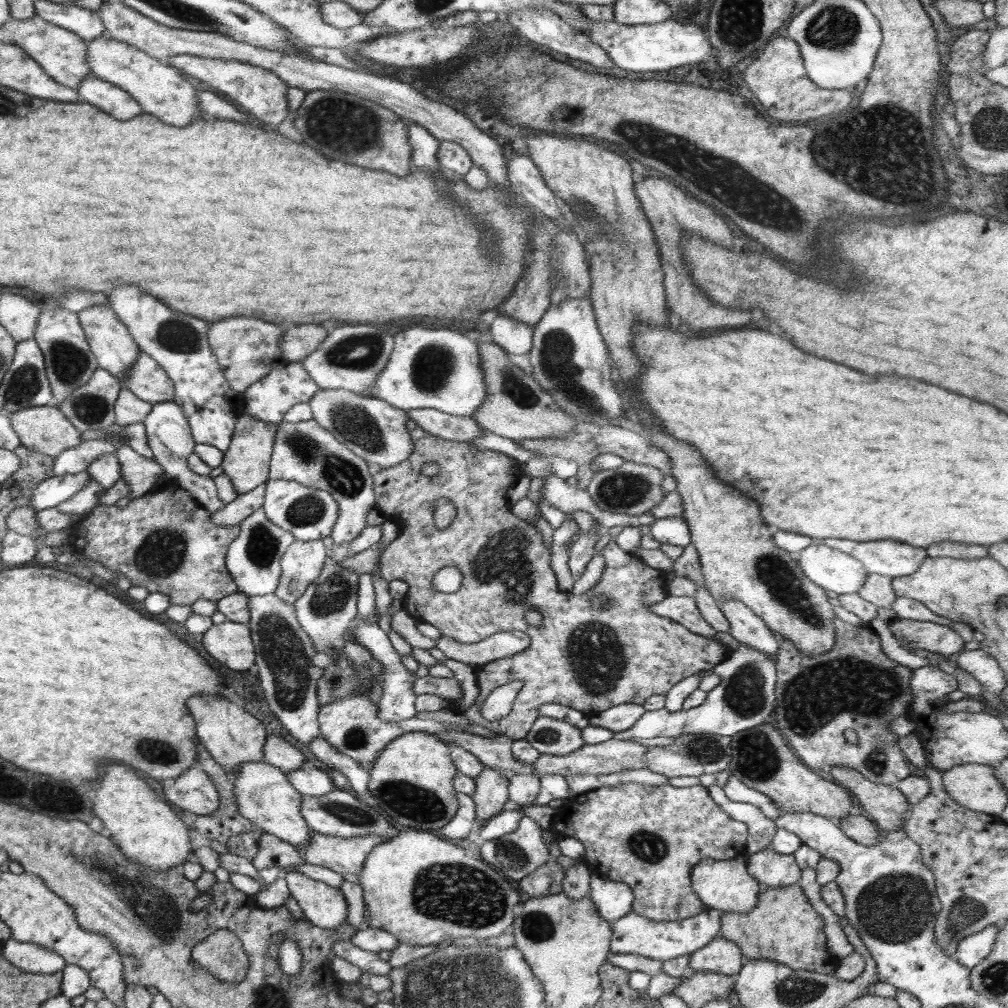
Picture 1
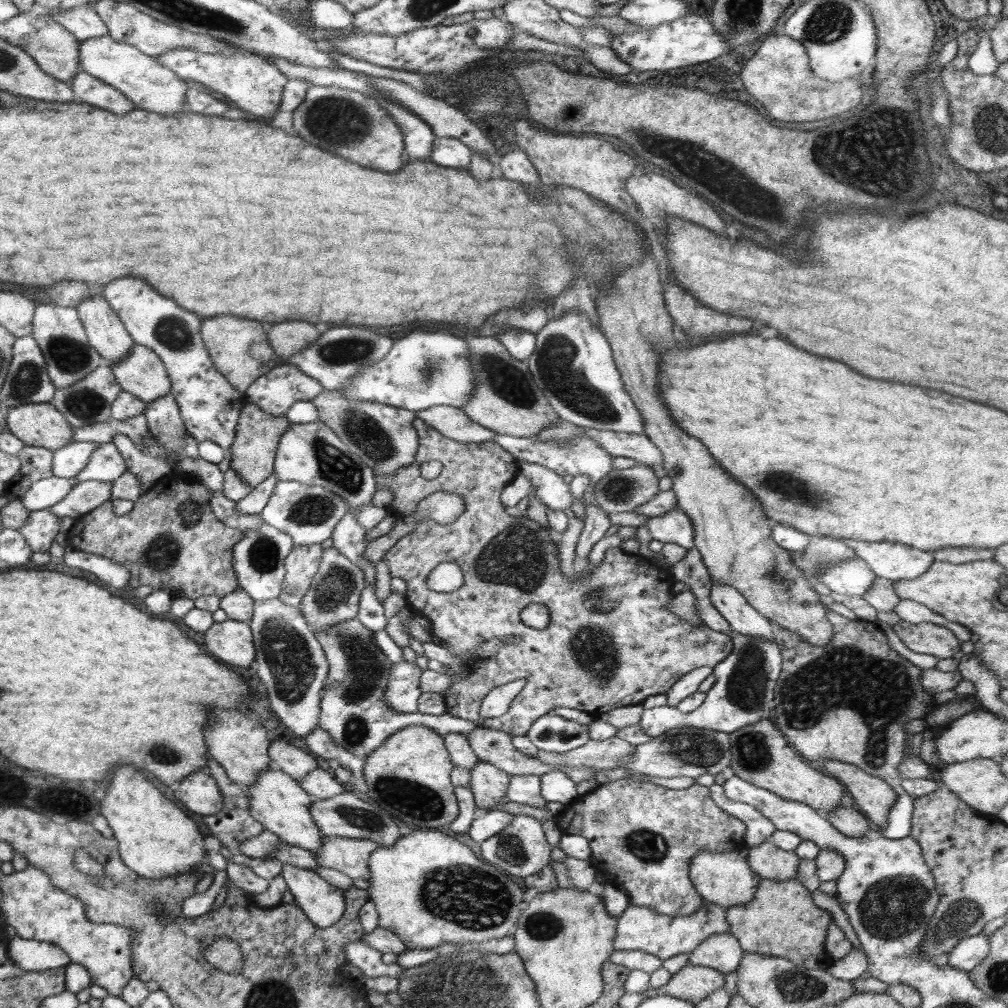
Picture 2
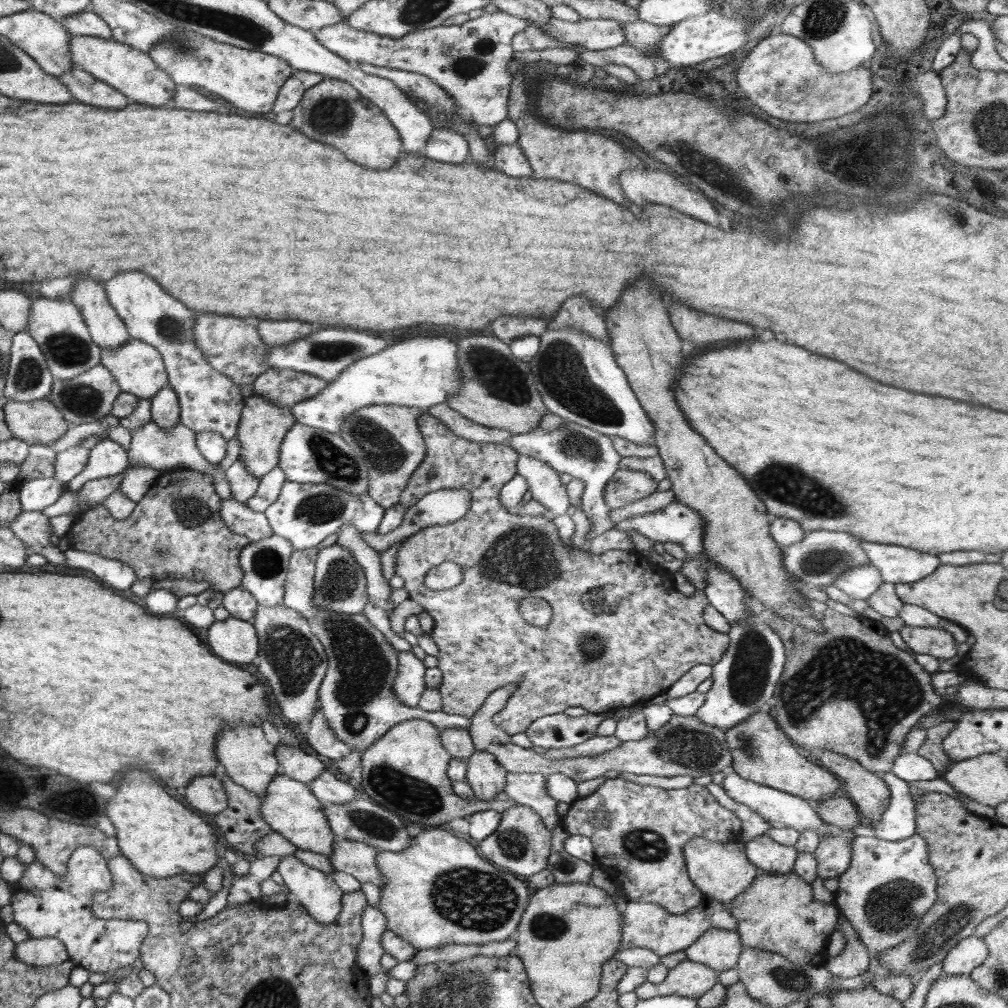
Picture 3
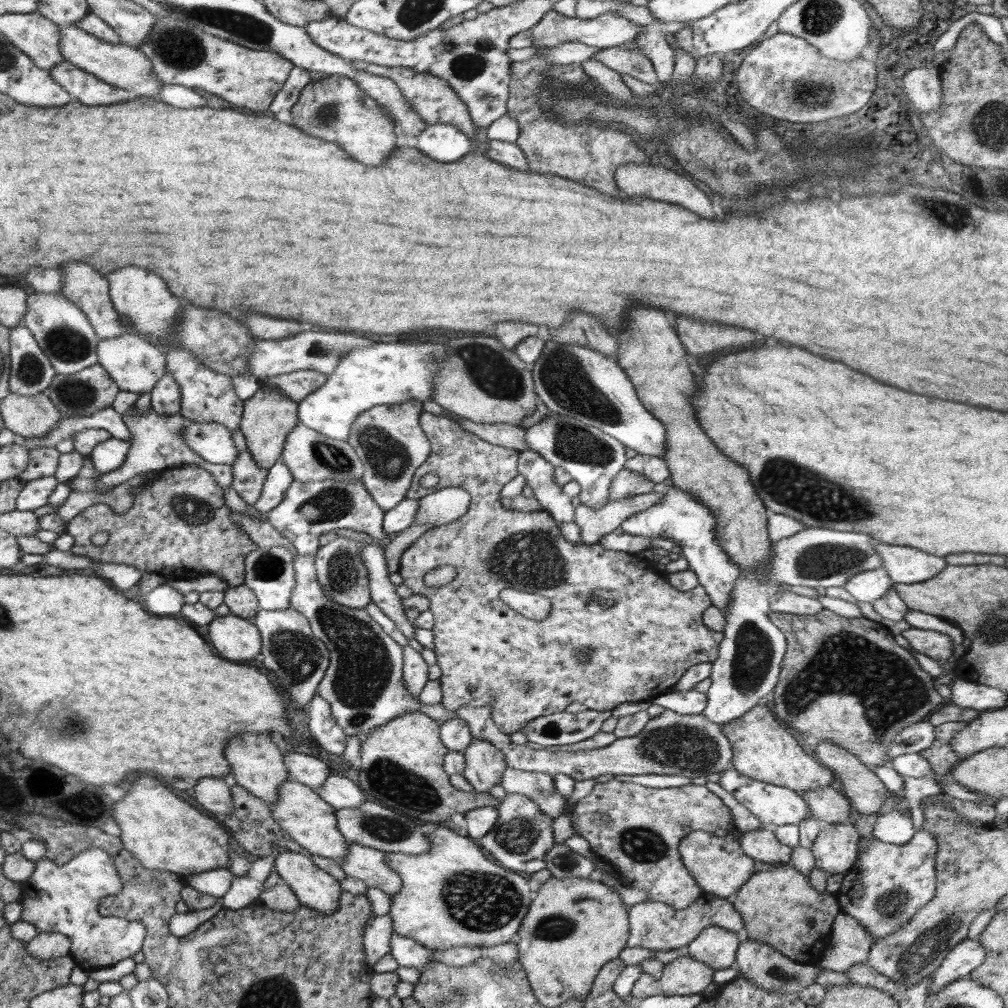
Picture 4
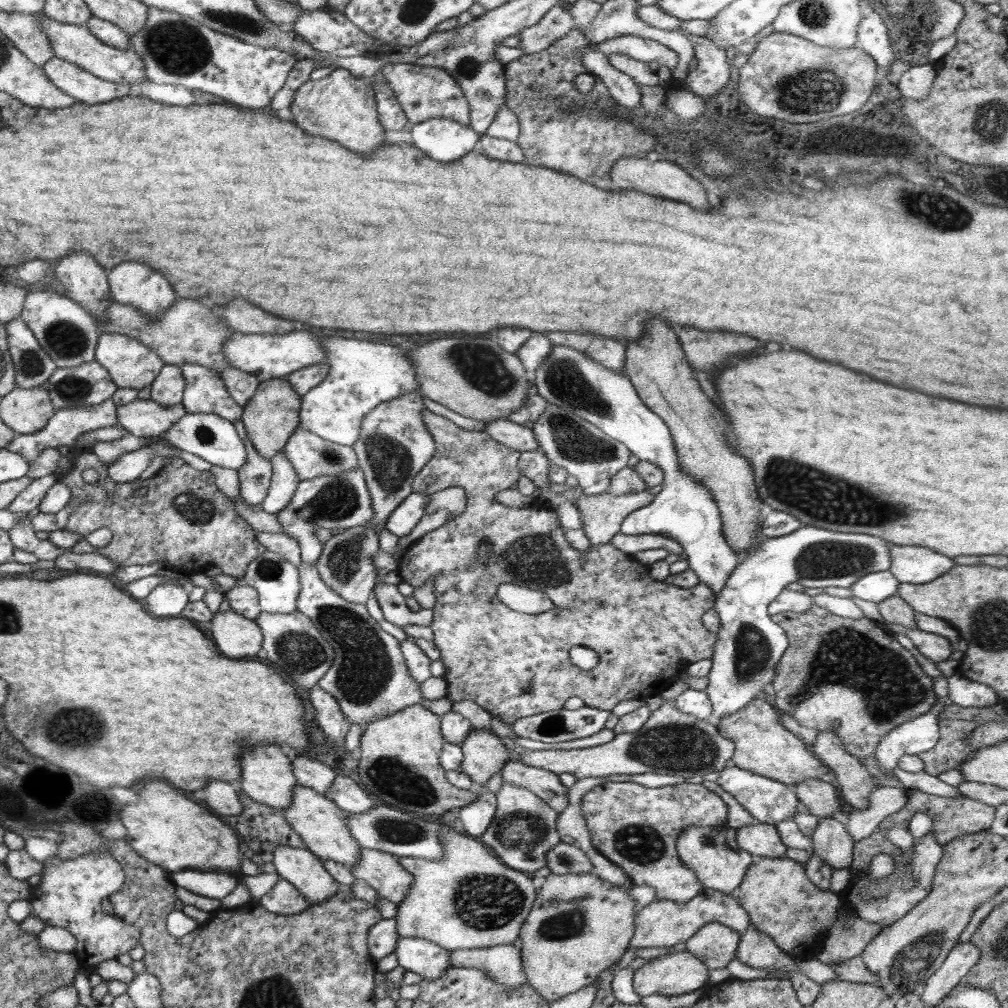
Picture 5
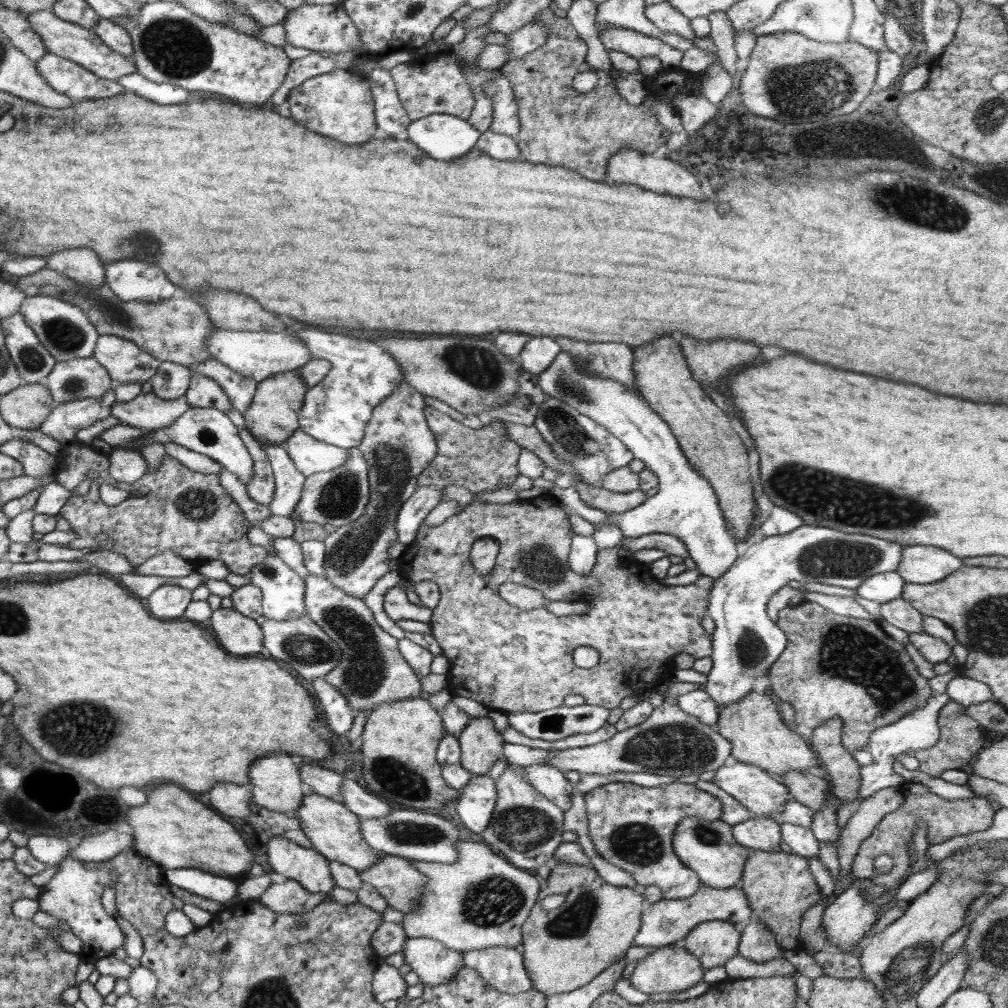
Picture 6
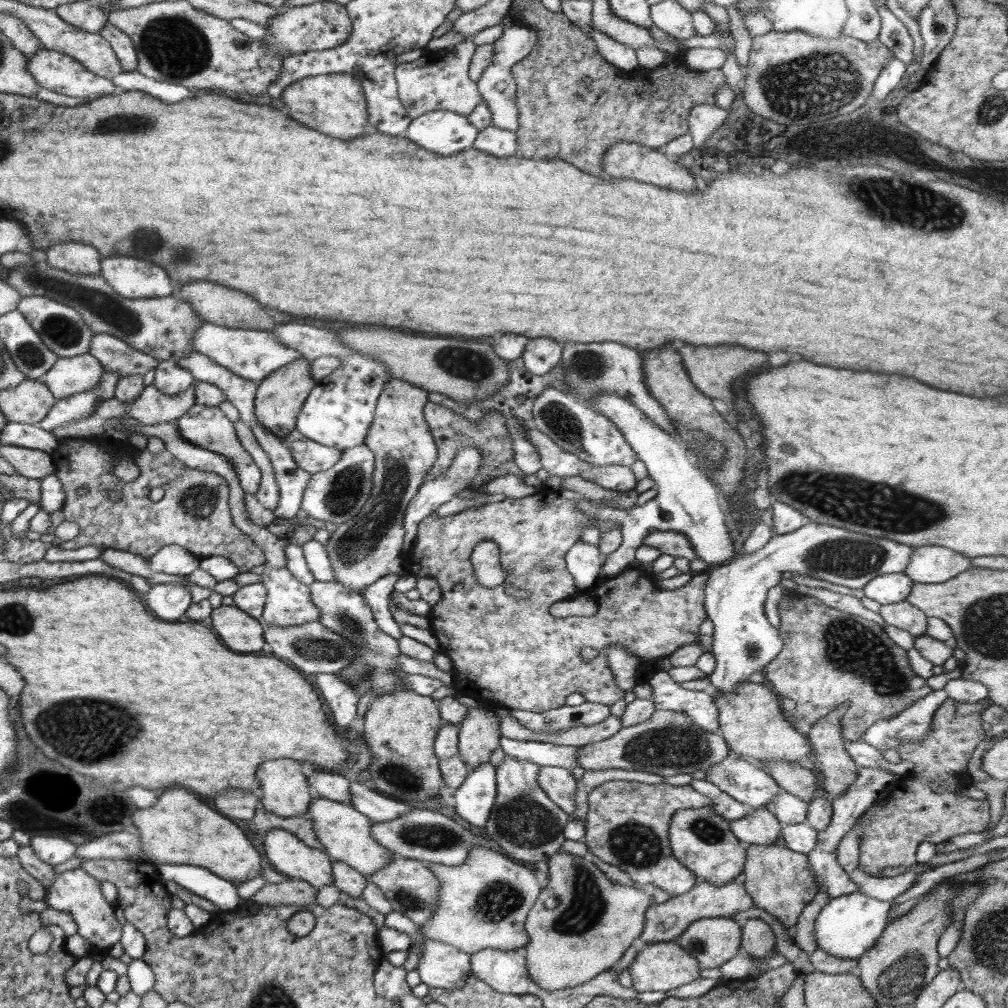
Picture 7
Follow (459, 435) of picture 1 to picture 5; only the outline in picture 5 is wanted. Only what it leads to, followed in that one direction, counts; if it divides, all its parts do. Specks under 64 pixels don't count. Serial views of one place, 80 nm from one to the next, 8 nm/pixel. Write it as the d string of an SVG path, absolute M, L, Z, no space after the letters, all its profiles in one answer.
M498 419L490 421L483 426L483 431L487 432L496 442L522 451L540 451L539 444L535 441L533 430L526 426L520 426L508 419Z

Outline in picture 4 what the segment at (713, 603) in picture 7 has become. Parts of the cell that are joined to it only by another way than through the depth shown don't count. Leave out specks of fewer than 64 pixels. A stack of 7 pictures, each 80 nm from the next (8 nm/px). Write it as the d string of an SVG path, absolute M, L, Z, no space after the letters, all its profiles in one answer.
M808 528L797 532L790 538L784 538L772 543L772 556L769 564L757 568L749 574L740 575L732 591L731 603L725 610L725 627L723 639L718 649L718 656L712 662L710 680L711 685L707 692L707 705L702 715L720 726L740 716L760 704L762 698L770 697L774 687L778 684L781 664L787 651L787 640L784 633L769 619L769 603L778 598L780 584L792 586L810 586L810 588L830 588L830 586L843 586L852 576L859 572L883 567L880 555L875 549L875 538L862 532L842 532L829 528Z

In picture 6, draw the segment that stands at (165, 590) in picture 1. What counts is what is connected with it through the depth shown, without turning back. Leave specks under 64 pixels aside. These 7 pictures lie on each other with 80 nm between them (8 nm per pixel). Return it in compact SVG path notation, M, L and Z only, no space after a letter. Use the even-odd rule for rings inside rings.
M78 440L67 442L61 445L55 457L58 460L54 472L55 481L71 492L59 515L66 519L72 527L71 530L78 534L78 538L68 544L70 548L111 550L125 556L128 562L138 565L162 554L164 550L176 550L176 554L196 567L207 560L219 560L230 572L240 576L248 575L251 568L268 555L263 546L249 541L247 532L252 524L245 519L236 501L220 486L219 477L214 473L194 472L166 454L158 469L147 471L132 484L118 484L108 473L109 455L92 448L91 445ZM88 472L96 472L98 478L92 481L87 494L72 493ZM100 484L120 487L120 490L126 490L129 495L118 505L106 505L100 499ZM142 486L148 488L148 493L136 495L136 490ZM100 532L108 534L108 539L102 544L94 540Z

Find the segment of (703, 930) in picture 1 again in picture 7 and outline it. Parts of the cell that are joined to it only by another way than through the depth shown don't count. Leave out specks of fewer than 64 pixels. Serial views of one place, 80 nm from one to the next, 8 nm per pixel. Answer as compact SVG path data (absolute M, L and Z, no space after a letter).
M695 877L694 886L683 895L672 897L666 902L650 905L645 912L645 923L639 939L646 944L670 942L678 938L689 924L701 918L732 918L737 912L752 908L754 901L744 888L743 880L735 879L728 884L712 884L700 877Z

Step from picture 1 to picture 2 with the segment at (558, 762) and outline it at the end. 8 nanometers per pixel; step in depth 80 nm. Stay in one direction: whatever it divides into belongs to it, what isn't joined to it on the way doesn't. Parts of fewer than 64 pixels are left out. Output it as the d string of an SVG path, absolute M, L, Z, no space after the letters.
M616 736L606 740L590 739L586 745L566 753L538 750L536 759L550 766L591 766L595 770L610 770L622 760L632 759L634 746Z

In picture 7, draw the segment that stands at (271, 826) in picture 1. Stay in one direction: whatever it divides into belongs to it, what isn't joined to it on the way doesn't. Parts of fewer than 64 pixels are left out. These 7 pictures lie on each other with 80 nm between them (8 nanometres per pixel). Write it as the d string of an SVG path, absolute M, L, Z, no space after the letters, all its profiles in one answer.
M315 796L308 807L306 818L313 822L315 835L324 846L324 852L328 854L328 857L348 864L363 875L369 876L382 867L388 866L392 860L396 860L396 854L372 838L371 826L374 822L365 814L358 812L351 804L337 803Z

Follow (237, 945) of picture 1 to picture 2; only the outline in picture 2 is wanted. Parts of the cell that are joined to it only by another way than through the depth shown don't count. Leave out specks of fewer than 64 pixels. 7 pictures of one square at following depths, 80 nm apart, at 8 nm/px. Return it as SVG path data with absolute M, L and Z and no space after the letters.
M222 935L203 950L203 957L216 968L228 974L240 974L243 954L239 944L229 936Z

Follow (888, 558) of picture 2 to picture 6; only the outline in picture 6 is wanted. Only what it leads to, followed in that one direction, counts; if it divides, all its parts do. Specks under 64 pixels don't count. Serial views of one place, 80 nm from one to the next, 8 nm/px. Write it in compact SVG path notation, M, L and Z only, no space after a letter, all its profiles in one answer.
M912 545L901 550L896 572L906 583L928 584L942 580L963 567L963 560L938 547Z

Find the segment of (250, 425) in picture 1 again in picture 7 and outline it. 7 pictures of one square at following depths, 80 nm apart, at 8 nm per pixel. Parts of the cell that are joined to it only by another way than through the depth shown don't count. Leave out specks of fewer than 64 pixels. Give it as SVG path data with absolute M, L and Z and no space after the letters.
M302 356L278 369L278 371L272 372L257 385L254 414L258 422L274 431L276 436L282 439L286 438L289 431L296 429L297 416L316 384L318 383L312 379L311 361Z

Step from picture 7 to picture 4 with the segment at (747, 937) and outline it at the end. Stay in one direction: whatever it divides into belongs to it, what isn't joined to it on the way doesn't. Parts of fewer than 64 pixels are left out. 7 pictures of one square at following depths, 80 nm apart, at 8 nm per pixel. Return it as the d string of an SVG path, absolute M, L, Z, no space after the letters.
M751 938L739 943L734 965L739 974L752 984L762 986L766 991L776 991L784 995L803 995L802 990L816 983L819 975L817 963L796 963L775 948L770 948L767 944Z

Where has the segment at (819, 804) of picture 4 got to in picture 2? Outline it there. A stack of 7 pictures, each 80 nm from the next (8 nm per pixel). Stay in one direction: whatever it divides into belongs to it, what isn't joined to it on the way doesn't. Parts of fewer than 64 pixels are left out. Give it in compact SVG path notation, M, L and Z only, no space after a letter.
M837 806L836 810L824 813L830 824L850 838L862 838L870 829L869 821L855 806Z

